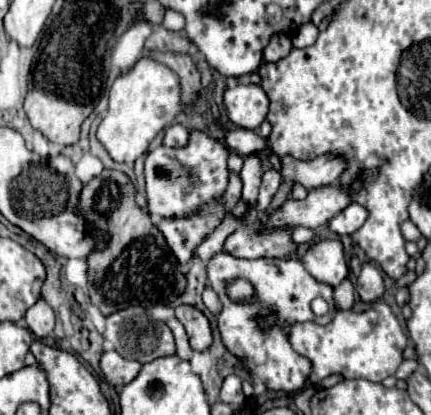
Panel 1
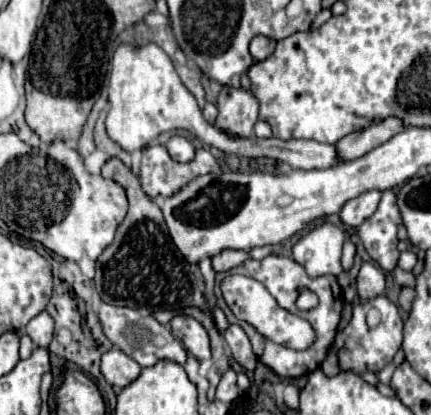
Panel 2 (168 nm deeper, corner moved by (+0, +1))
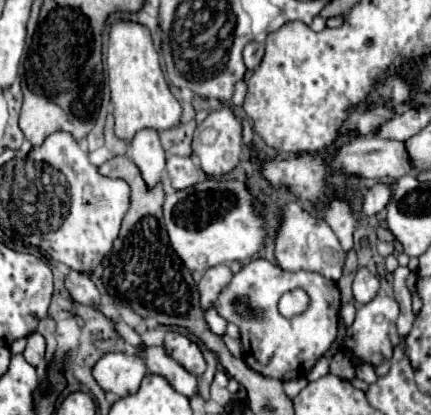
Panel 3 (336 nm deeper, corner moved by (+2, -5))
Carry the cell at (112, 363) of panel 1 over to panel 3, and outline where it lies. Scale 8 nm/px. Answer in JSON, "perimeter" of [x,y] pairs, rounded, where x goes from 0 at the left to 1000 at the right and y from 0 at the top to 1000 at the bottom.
{"perimeter":[[[292,848],[246,853],[218,882],[218,911],[237,930],[237,940],[265,945],[278,959],[316,949],[334,901],[339,901],[334,863]]]}

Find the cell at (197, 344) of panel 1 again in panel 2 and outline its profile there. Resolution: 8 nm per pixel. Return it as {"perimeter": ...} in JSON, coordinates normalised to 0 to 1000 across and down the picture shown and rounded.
{"perimeter":[[[418,757],[394,771],[394,786],[399,805],[422,824],[436,848],[445,848],[445,858],[455,858],[459,867],[487,863],[487,814],[455,766]]]}

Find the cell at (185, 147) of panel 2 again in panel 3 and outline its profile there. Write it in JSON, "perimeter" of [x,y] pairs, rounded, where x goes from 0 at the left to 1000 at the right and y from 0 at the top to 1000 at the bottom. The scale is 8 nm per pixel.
{"perimeter":[[[394,376],[385,390],[390,434],[404,458],[427,458],[464,439],[464,410],[445,390],[445,381],[432,376]]]}

